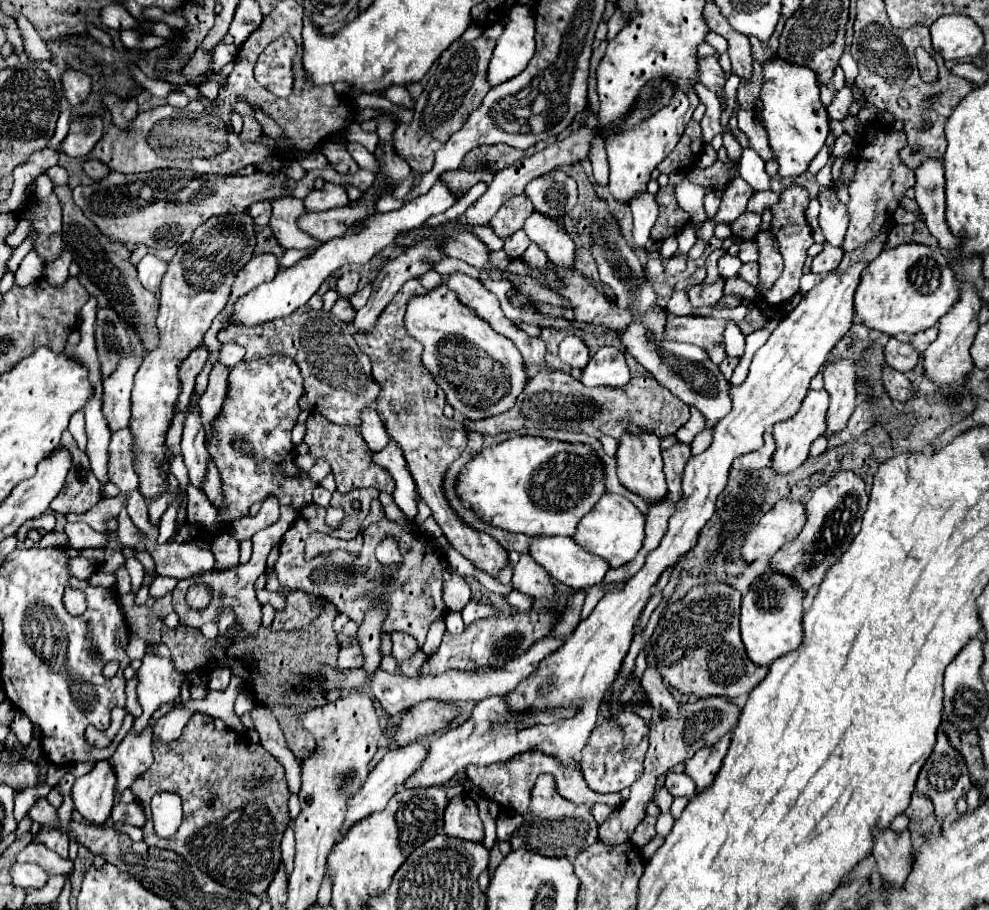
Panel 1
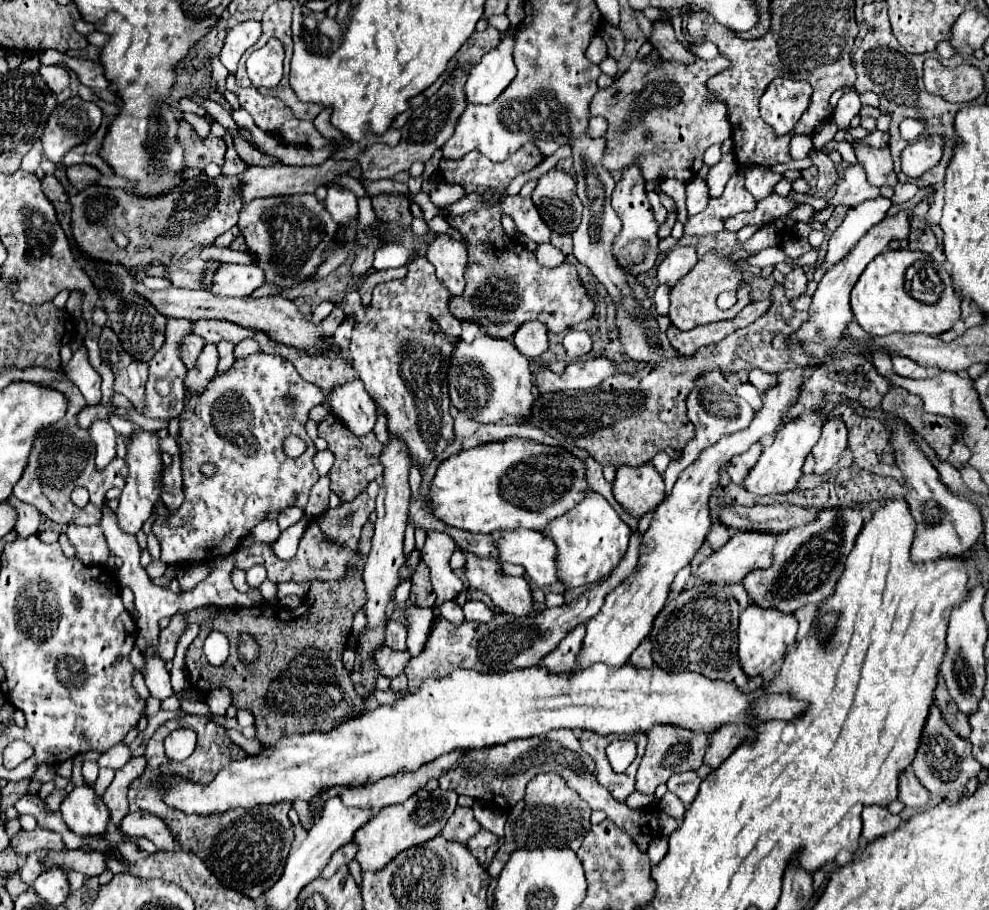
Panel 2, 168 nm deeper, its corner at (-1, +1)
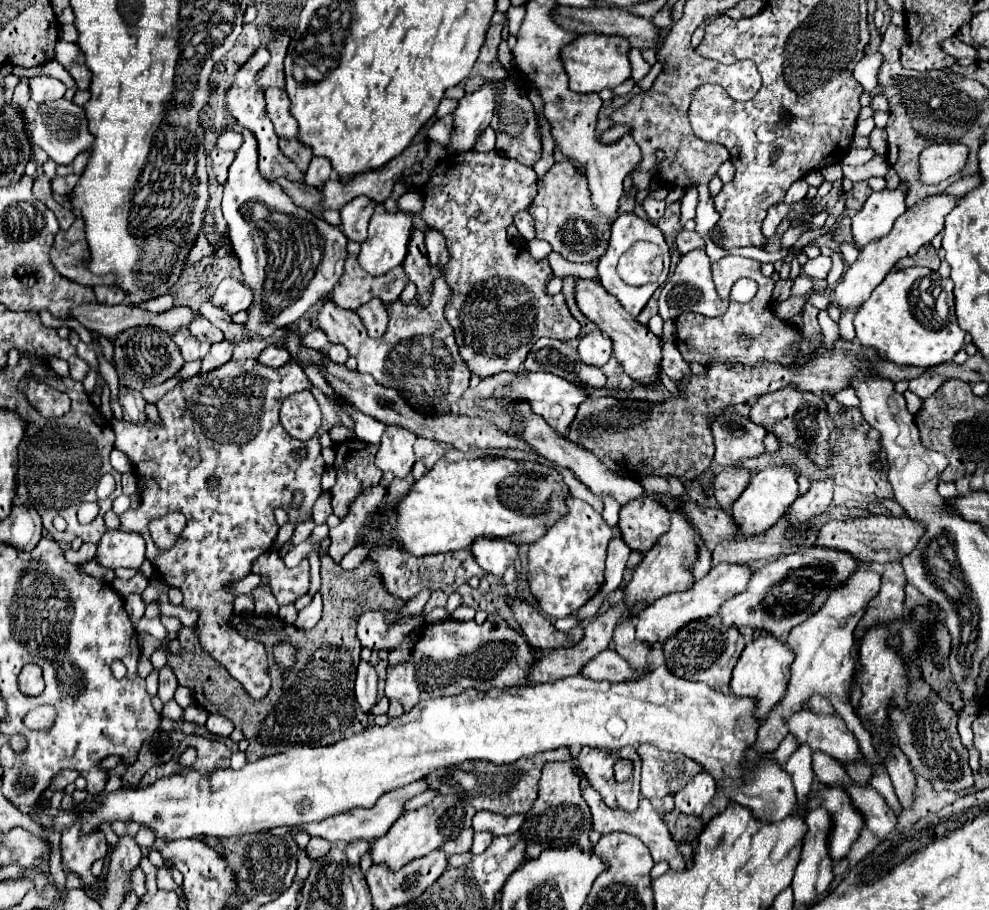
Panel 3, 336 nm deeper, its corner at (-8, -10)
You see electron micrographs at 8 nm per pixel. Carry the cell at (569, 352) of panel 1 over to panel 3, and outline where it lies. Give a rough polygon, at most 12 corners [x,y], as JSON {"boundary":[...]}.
{"boundary":[[602,332],[580,338],[578,352],[586,364],[604,366],[612,346]]}

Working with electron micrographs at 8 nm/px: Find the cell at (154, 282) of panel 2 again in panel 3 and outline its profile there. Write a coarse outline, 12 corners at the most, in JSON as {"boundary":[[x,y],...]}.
{"boundary":[[158,296],[144,304],[146,310],[158,314],[172,308],[172,296]]}

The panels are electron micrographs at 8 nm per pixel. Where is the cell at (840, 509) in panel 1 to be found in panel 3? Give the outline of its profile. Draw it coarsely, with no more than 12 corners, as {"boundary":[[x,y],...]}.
{"boundary":[[822,546],[758,570],[720,606],[726,628],[782,636],[854,572]]}

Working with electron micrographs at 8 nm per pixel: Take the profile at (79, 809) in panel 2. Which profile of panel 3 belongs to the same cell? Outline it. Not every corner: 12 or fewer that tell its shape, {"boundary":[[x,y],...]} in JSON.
{"boundary":[[78,826],[62,832],[66,872],[80,876],[84,890],[104,890],[90,872],[108,854],[102,832],[78,838]]}

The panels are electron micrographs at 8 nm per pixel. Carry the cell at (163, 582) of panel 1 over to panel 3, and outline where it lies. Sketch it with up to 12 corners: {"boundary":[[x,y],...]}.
{"boundary":[[248,574],[236,586],[234,594],[250,594],[262,578],[258,574]]}

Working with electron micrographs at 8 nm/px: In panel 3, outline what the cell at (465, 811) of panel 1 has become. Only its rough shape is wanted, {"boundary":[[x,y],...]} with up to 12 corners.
{"boundary":[[472,828],[442,846],[446,856],[464,854],[472,846]]}

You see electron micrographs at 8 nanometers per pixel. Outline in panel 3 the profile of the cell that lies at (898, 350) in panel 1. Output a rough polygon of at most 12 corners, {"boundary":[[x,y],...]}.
{"boundary":[[934,374],[912,378],[910,392],[922,400],[932,396],[948,378]]}

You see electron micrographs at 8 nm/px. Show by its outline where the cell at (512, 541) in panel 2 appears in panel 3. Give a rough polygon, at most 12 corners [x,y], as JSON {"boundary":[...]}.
{"boundary":[[480,538],[468,550],[484,572],[502,578],[518,560],[508,540]]}

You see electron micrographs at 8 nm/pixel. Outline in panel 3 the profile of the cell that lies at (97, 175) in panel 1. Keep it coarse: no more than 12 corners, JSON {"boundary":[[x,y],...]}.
{"boundary":[[78,176],[52,178],[52,192],[66,196]]}

